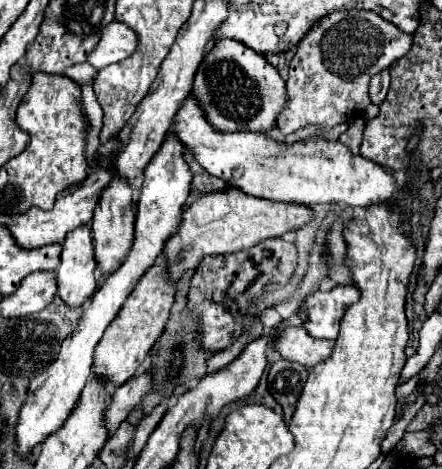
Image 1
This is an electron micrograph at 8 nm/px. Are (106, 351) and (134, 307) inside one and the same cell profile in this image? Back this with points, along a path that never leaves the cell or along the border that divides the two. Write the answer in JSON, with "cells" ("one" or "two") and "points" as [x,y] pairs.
{"cells":"one","points":[[124,333]]}

